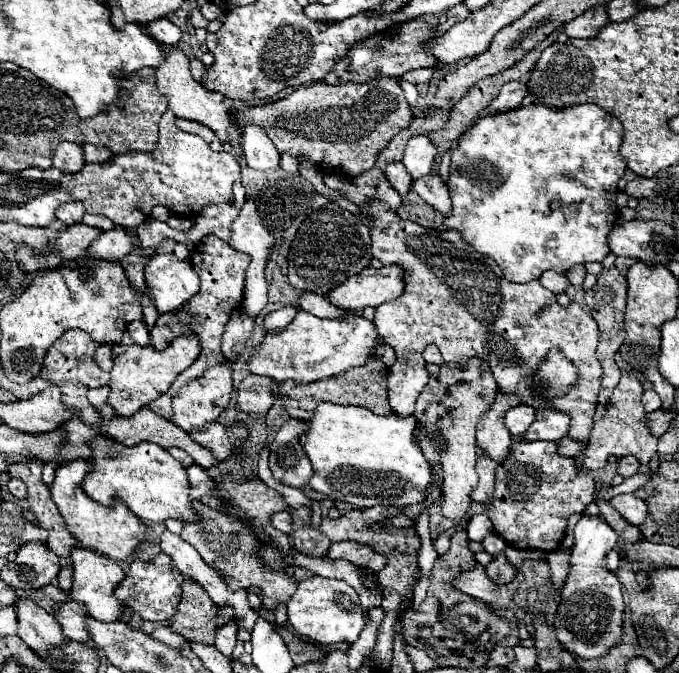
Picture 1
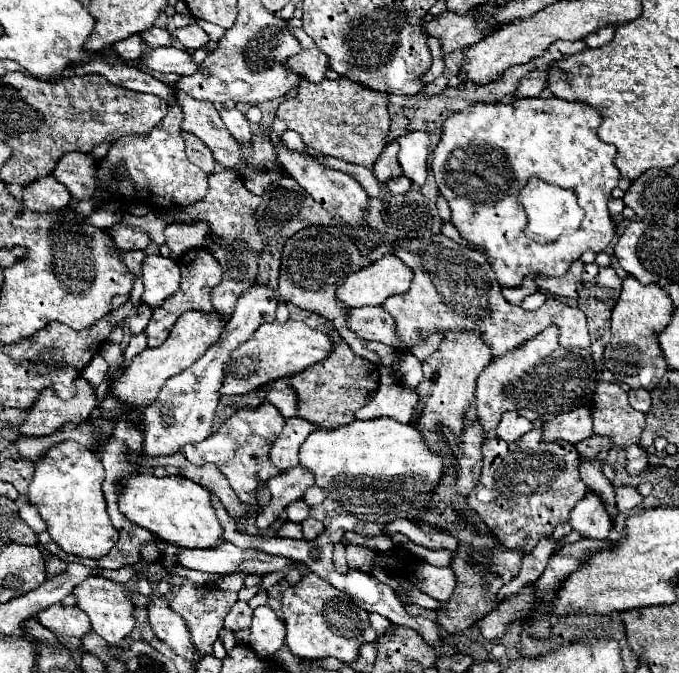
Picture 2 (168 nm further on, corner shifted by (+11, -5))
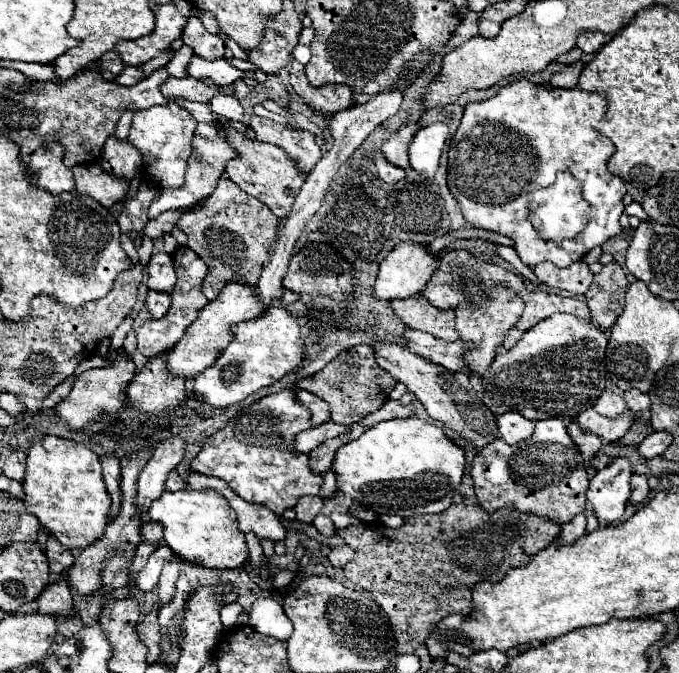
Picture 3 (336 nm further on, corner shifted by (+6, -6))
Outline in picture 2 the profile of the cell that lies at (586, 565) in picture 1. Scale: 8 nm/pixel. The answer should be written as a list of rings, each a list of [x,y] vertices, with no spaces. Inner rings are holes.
[[[587,493],[569,515],[569,525],[573,531],[589,539],[609,539],[609,515],[601,499],[593,493]]]

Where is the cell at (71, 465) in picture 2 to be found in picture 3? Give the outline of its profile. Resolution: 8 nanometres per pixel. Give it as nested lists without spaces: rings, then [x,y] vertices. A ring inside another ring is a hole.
[[[44,436],[34,440],[26,456],[24,506],[30,514],[36,514],[40,524],[66,548],[84,550],[98,540],[108,524],[110,496],[102,480],[100,458],[74,440]]]

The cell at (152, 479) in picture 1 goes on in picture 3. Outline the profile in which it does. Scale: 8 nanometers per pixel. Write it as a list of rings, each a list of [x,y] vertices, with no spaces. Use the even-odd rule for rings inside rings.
[[[180,490],[180,492],[164,492],[162,498],[154,500],[148,516],[152,522],[160,522],[164,528],[164,542],[174,550],[174,554],[182,556],[204,568],[218,570],[234,570],[248,562],[248,548],[244,534],[238,530],[238,522],[226,500],[218,492],[196,492],[196,490]]]

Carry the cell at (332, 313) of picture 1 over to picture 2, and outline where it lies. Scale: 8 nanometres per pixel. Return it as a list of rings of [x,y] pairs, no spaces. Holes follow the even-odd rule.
[[[359,307],[347,311],[347,325],[349,331],[359,335],[365,341],[381,341],[389,347],[397,347],[397,335],[393,317],[385,313],[381,307]]]

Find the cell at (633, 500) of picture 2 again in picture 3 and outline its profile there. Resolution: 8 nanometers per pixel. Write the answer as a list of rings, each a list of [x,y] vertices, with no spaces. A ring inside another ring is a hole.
[[[634,474],[632,476],[632,494],[630,494],[630,504],[642,504],[646,496],[650,494],[648,488],[648,476],[644,474]]]

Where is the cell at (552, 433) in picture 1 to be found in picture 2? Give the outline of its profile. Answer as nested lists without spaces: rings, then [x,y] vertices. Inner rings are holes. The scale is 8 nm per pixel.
[[[579,407],[575,411],[555,417],[553,421],[543,423],[541,425],[541,441],[543,443],[557,443],[557,441],[579,443],[593,435],[591,429],[593,429],[591,409]]]

